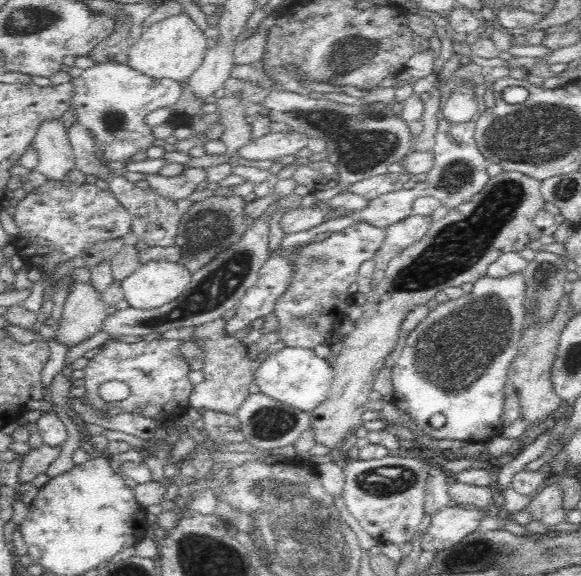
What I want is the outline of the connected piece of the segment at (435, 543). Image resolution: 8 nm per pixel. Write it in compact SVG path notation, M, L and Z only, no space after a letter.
M450 504L432 515L432 521L422 536L422 550L437 554L459 544L468 534L478 529L479 521L488 516L477 508Z

